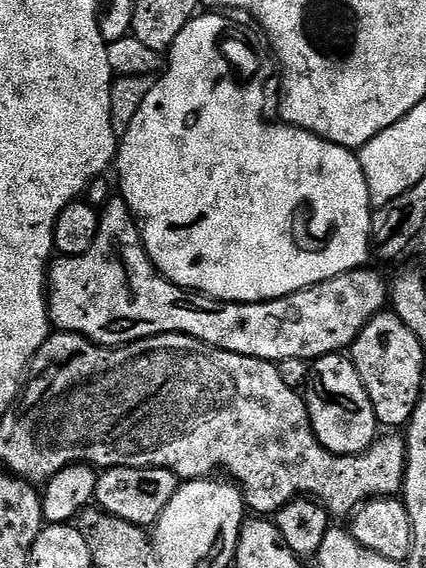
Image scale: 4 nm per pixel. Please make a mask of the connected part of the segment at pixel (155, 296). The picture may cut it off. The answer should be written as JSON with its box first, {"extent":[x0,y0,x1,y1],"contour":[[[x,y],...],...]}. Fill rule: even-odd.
{"extent":[47,197,391,363],"contour":[[[114,197],[107,201],[107,205],[100,208],[101,224],[99,233],[95,237],[91,249],[82,255],[67,255],[57,257],[50,262],[47,272],[47,306],[49,308],[49,322],[57,331],[70,331],[76,335],[82,335],[85,339],[90,339],[93,343],[100,343],[103,347],[123,347],[127,343],[134,343],[140,339],[150,339],[156,335],[189,335],[192,339],[197,339],[209,347],[218,347],[231,353],[239,353],[243,357],[252,359],[262,359],[268,363],[278,363],[287,361],[287,357],[299,357],[306,361],[321,361],[324,355],[333,355],[336,351],[352,348],[353,343],[359,337],[361,330],[372,321],[376,315],[386,310],[391,299],[391,287],[377,271],[362,269],[360,271],[348,271],[339,277],[331,277],[331,281],[323,281],[314,287],[308,287],[302,291],[291,293],[287,297],[272,299],[266,303],[225,303],[222,299],[213,299],[210,295],[202,295],[200,291],[189,291],[186,287],[177,287],[170,280],[158,271],[157,266],[149,260],[149,255],[145,252],[145,246],[141,240],[141,230],[137,227],[137,222],[133,220],[131,209],[126,205],[124,199]]]}

